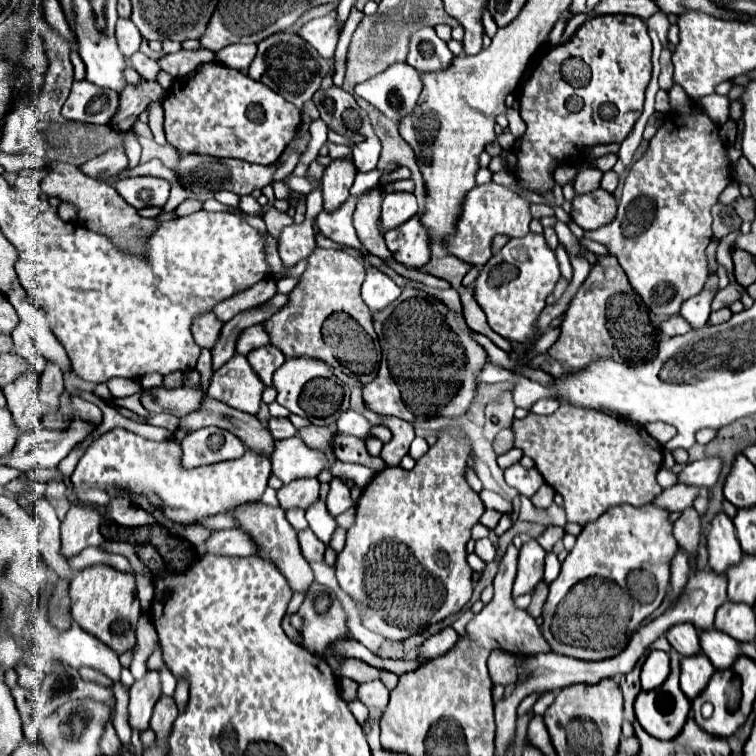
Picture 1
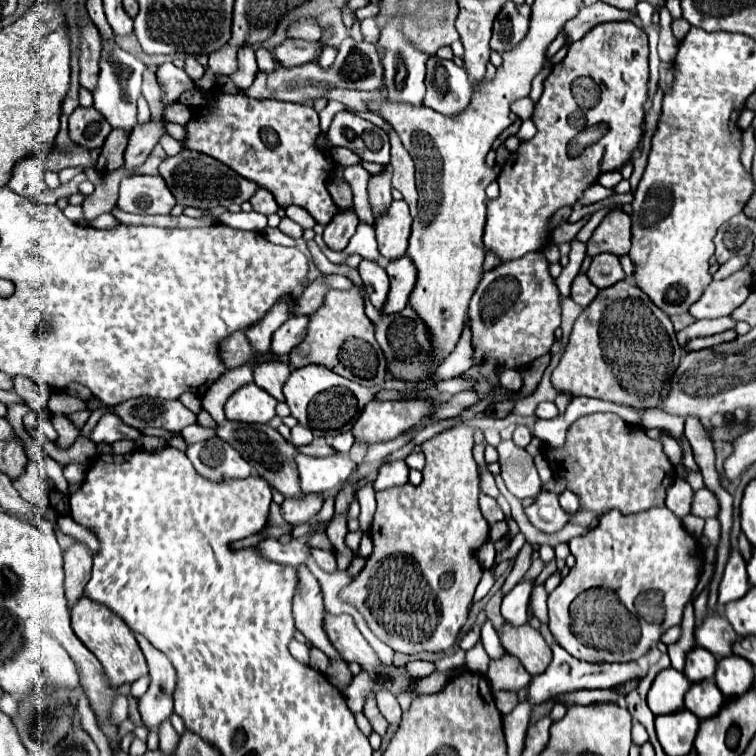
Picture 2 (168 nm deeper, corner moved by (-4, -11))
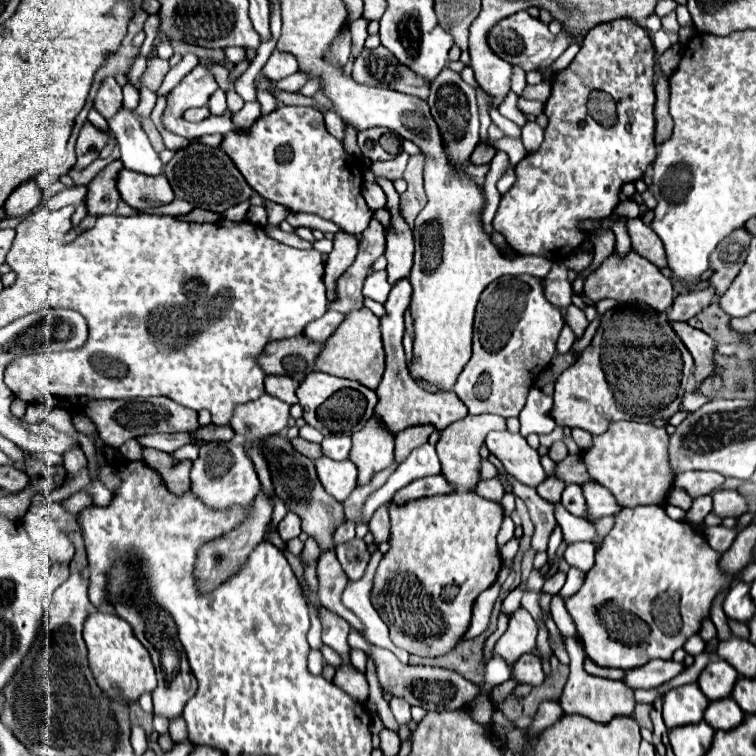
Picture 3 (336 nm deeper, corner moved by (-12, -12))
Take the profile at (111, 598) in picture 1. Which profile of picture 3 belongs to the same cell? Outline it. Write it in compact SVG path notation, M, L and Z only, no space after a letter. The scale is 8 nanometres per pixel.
M100 610L90 614L84 624L84 642L88 646L88 662L94 672L94 678L112 700L132 704L132 702L138 702L142 694L146 692L152 694L154 688L158 686L148 650L136 640L126 620Z

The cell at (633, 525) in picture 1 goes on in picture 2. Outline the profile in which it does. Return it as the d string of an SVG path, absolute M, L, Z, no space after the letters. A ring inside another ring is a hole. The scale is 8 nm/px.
M666 507L644 511L640 515L622 515L620 511L608 511L608 515L600 517L596 529L588 531L586 535L574 537L570 541L570 551L576 557L576 565L548 597L548 617L550 617L548 627L560 647L564 647L572 657L588 663L614 663L614 661L626 663L646 655L648 649L656 645L656 641L668 627L680 625L682 609L698 585L698 575L702 565L702 553L698 541L682 527L682 521ZM640 595L654 595L654 601L652 597L650 601L648 599L640 601ZM600 639L614 639L616 647L614 645L610 647L608 641L600 643Z

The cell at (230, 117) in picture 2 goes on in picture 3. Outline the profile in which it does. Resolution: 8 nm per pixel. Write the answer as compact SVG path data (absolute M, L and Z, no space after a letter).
M278 106L270 116L262 116L260 120L256 120L256 124L246 132L228 132L222 142L222 150L232 158L250 188L258 192L264 200L282 204L292 212L306 212L316 214L324 220L332 220L342 226L344 232L354 236L360 236L368 226L368 220L372 220L372 210L362 196L364 160L358 160L356 156L350 156L346 152L344 144L326 130L324 116L316 108Z

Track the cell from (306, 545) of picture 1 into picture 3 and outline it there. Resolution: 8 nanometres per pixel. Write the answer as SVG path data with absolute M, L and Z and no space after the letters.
M336 552L322 554L320 562L318 562L318 602L320 602L320 606L338 614L352 628L356 628L360 634L364 634L362 620L340 602L340 596L346 588L346 582L348 582L348 578L346 578L346 574L336 558Z

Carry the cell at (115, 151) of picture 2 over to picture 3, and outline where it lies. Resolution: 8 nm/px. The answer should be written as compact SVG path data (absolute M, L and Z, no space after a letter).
M120 160L108 164L90 184L88 194L84 198L88 216L102 216L102 214L120 214L120 216L134 216L138 214L128 204L120 202L120 194L116 192L116 172L122 170Z

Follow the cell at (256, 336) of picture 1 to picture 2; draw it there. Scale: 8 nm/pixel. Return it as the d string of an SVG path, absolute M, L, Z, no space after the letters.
M290 317L282 327L274 331L270 353L278 357L288 355L288 351L292 351L292 347L304 339L306 323L308 323L308 317Z

